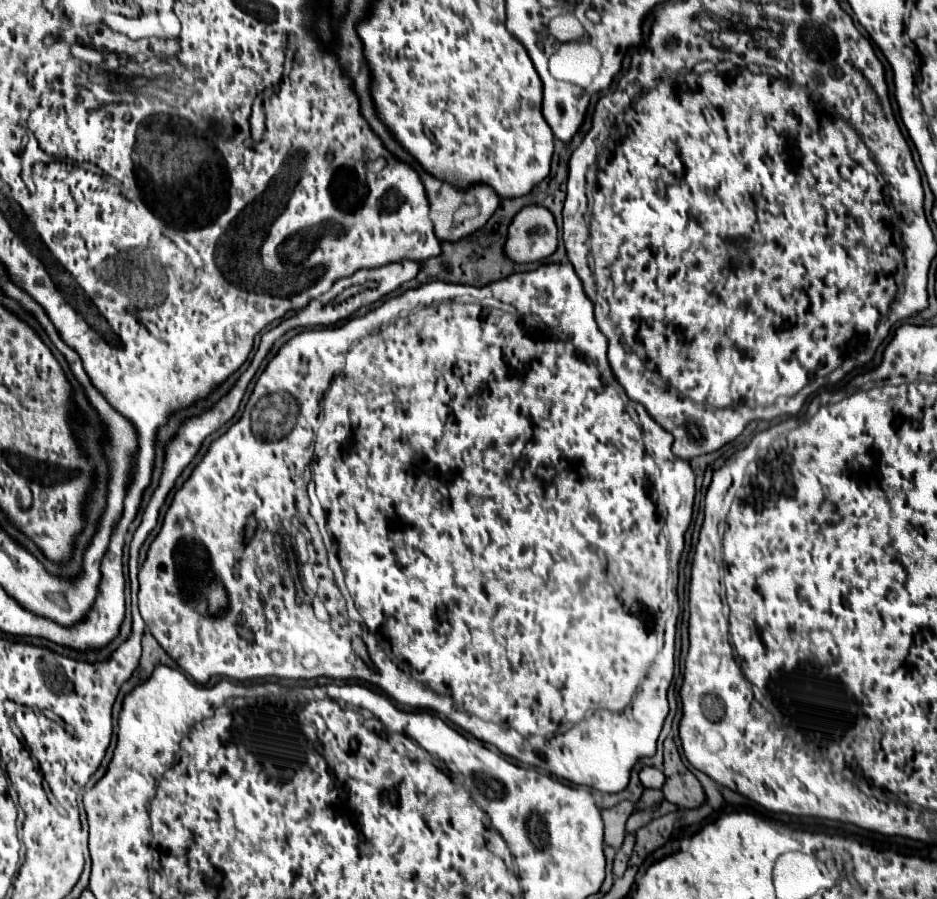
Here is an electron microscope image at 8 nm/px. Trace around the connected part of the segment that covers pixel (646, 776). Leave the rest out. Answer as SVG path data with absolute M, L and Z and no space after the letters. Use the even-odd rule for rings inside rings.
M646 766L640 772L640 780L642 780L644 788L662 788L664 782L666 782L666 776L664 776L662 770L652 768L652 766Z

